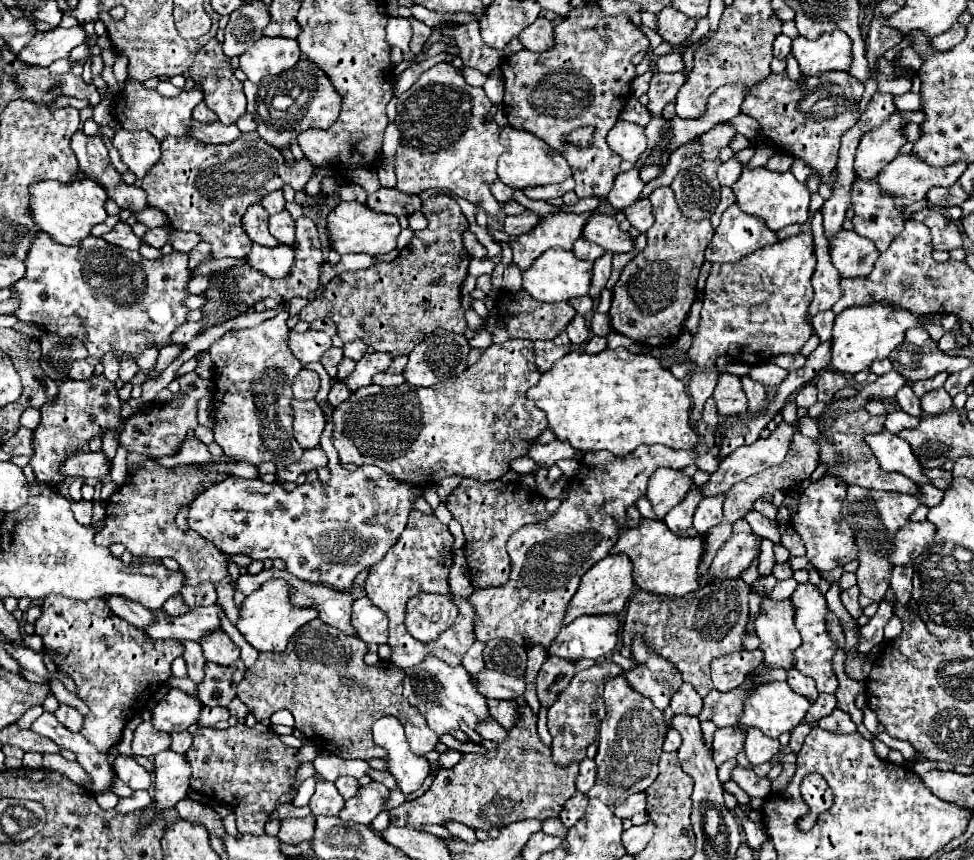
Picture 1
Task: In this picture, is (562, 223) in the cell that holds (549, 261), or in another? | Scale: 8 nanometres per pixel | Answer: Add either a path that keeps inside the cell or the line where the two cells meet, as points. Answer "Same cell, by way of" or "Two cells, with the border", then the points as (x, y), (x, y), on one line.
Two cells, with the border (522, 273), (528, 271), (534, 260), (550, 248), (560, 247), (564, 250), (572, 251)

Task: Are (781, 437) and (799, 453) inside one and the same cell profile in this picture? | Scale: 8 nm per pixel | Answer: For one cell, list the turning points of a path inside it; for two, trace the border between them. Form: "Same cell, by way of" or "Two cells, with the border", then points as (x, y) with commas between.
Two cells, with the border (725, 494), (734, 484), (754, 474), (758, 474), (758, 472), (770, 466), (784, 462), (791, 448), (793, 435), (801, 433)

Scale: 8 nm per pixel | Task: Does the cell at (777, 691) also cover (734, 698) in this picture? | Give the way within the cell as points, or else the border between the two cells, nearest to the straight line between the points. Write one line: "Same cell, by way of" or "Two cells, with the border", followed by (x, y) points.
Two cells, with the border (739, 723), (739, 717), (743, 710), (744, 700), (747, 699), (750, 690), (754, 686), (760, 684), (767, 684), (768, 682), (773, 681), (785, 681)

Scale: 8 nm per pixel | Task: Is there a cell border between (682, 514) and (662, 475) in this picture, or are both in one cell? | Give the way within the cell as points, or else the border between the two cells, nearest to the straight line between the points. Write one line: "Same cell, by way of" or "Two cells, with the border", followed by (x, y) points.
Two cells, with the border (663, 521), (664, 516), (686, 498), (693, 485)

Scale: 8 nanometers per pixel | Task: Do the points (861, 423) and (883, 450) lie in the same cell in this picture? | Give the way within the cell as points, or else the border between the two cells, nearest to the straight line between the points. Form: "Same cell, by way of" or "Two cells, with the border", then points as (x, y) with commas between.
Two cells, with the border (885, 429), (882, 432), (864, 436), (864, 442), (872, 450), (872, 454), (876, 457), (877, 463), (884, 472), (907, 476), (912, 482), (919, 485)

